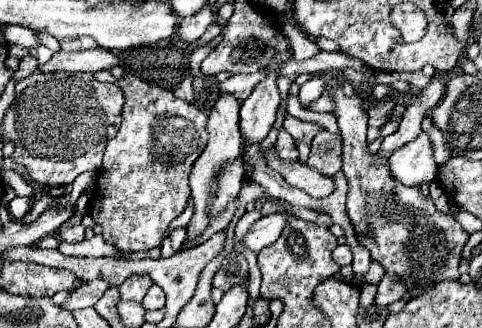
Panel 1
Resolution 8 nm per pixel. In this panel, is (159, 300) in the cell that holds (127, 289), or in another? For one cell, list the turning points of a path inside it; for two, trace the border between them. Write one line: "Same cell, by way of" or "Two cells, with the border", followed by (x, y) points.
Two cells, with the border (142, 302), (142, 300), (145, 298), (145, 295), (147, 294), (147, 291), (149, 290), (149, 287), (154, 282)

